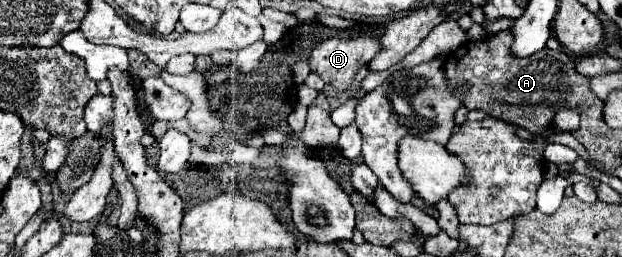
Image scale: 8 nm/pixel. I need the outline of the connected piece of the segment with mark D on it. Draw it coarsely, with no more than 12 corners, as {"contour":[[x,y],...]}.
{"contour":[[331,37],[309,63],[325,83],[349,91],[383,49],[375,37]]}

